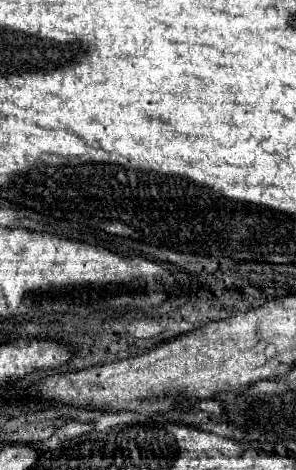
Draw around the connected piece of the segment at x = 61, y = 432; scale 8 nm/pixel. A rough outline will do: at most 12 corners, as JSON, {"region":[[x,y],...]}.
{"region":[[70,421],[55,436],[61,441],[93,429],[93,423]]}

